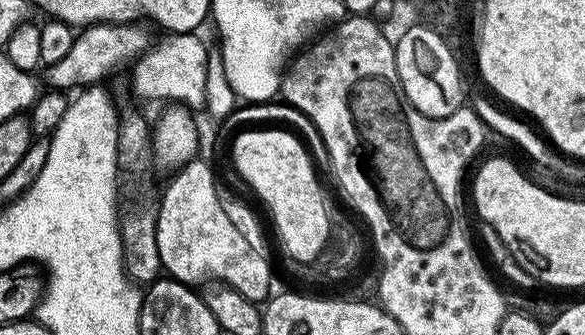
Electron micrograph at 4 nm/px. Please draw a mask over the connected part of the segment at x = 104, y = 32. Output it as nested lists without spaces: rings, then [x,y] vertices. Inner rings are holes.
[[[98,24],[84,27],[77,34],[75,44],[67,52],[67,56],[44,71],[46,80],[50,82],[48,85],[54,90],[73,92],[78,88],[104,83],[104,78],[111,77],[116,70],[136,63],[151,45],[148,32],[141,26],[143,25]]]

